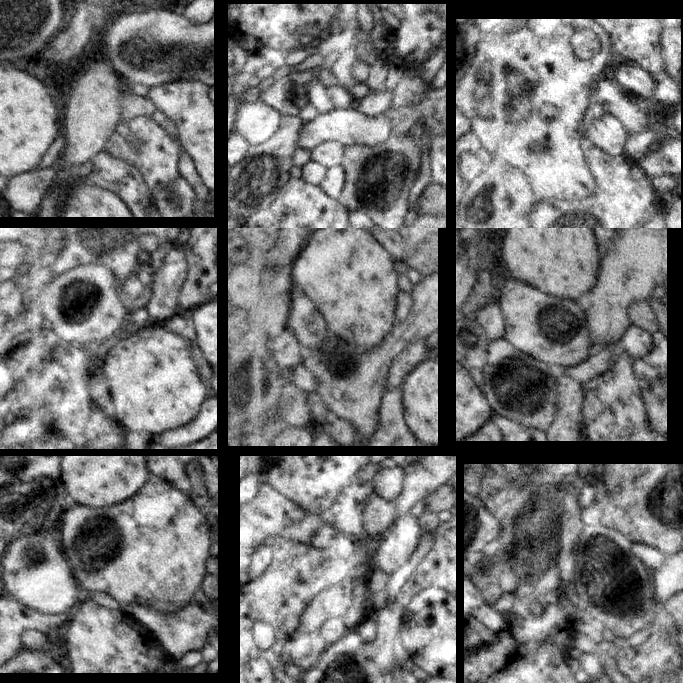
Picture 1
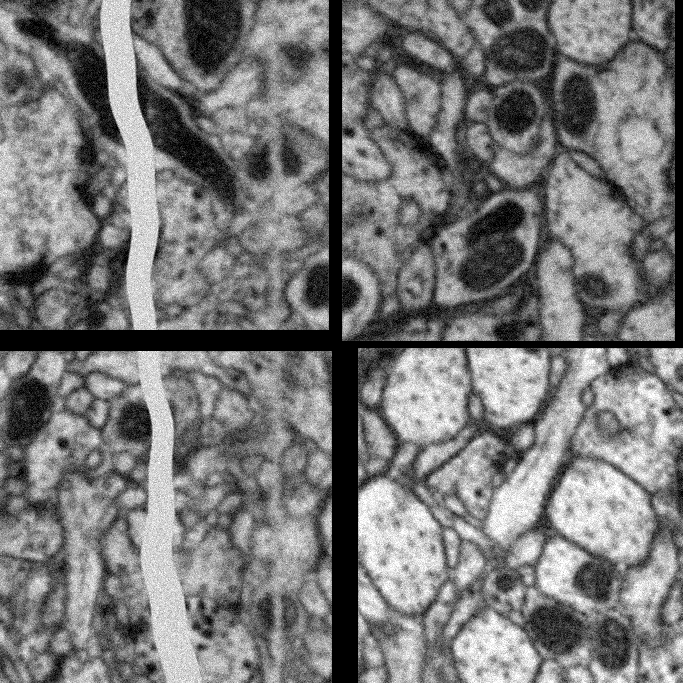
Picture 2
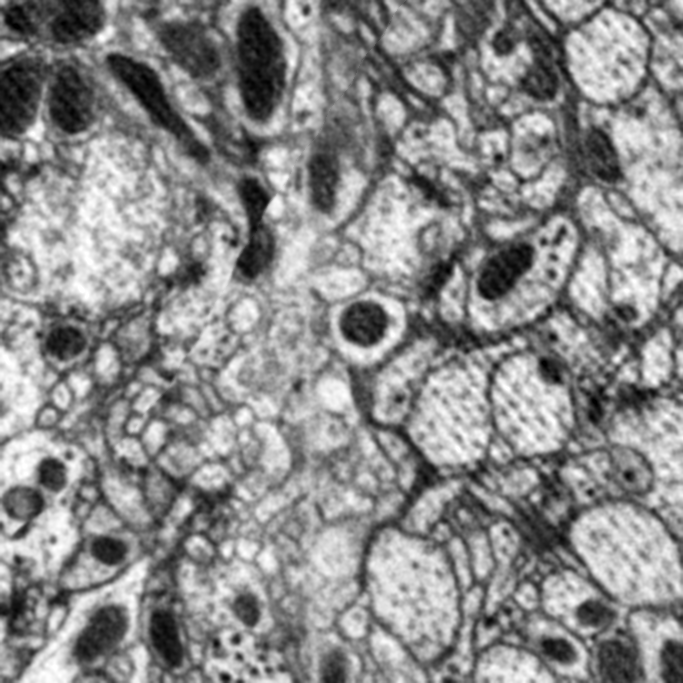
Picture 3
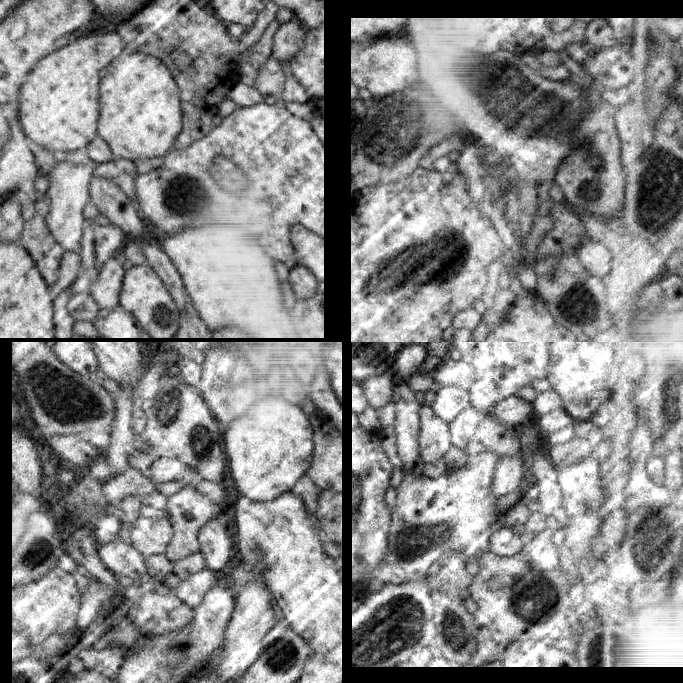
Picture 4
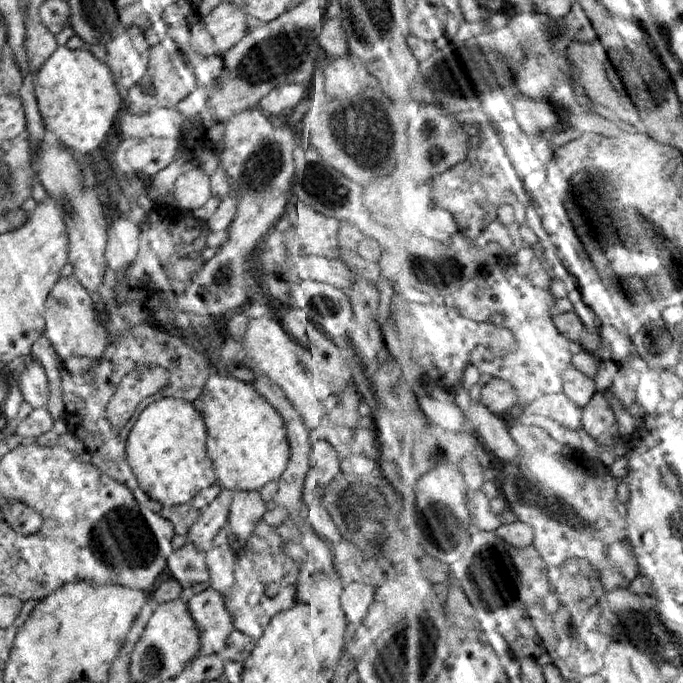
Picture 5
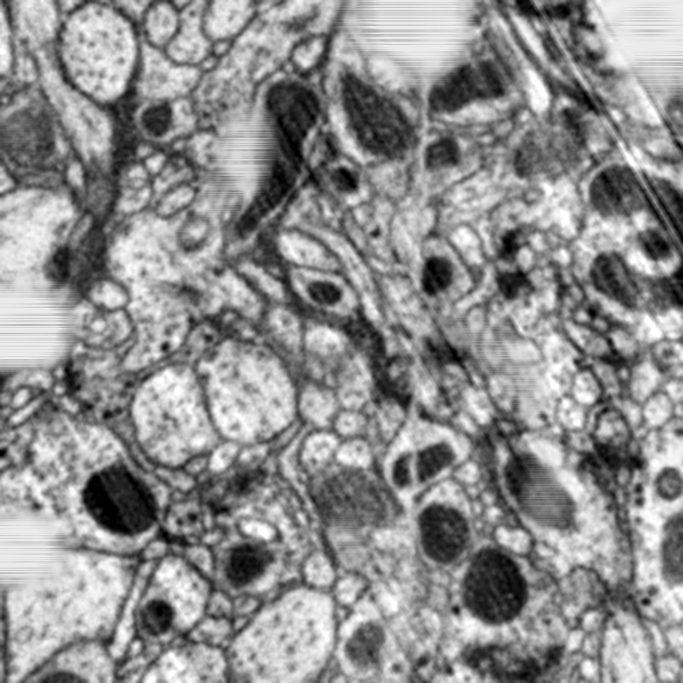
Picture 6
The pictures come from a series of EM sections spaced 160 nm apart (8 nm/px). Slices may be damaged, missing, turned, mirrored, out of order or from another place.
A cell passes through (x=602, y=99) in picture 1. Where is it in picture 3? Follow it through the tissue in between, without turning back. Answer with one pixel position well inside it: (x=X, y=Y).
(x=435, y=140)

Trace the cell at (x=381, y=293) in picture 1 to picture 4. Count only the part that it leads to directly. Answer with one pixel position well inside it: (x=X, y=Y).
(x=5, y=305)

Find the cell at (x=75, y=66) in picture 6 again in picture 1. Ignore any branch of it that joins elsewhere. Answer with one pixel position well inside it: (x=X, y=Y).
(x=105, y=466)

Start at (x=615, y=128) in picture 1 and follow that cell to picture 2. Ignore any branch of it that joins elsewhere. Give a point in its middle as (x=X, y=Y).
(x=385, y=98)

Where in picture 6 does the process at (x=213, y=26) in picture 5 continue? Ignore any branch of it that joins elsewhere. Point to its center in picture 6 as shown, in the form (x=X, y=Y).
(x=225, y=19)

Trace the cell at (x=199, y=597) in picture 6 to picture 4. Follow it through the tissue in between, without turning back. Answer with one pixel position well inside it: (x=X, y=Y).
(x=142, y=295)

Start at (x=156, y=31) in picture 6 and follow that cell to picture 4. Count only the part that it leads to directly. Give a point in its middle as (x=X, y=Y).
(x=226, y=385)

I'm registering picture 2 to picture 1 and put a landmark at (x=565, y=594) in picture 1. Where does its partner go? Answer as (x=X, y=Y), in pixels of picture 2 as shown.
(x=75, y=121)

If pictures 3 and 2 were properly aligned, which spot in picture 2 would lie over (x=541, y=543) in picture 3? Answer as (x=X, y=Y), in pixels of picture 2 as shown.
(x=529, y=519)

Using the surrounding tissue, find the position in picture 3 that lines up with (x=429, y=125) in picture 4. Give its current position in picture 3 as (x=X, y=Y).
(x=110, y=80)

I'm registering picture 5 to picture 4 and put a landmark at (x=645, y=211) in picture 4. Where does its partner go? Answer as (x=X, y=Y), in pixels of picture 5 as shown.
(x=387, y=161)

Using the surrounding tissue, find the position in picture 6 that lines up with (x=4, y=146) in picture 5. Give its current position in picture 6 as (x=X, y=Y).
(x=31, y=93)

